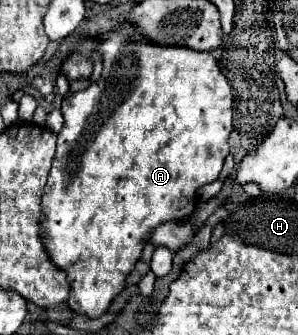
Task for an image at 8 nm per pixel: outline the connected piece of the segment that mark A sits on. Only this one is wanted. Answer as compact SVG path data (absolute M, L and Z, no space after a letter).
M124 19L116 27L118 31L106 33L98 41L98 53L104 59L104 71L100 81L92 83L88 89L78 91L68 95L62 101L62 115L64 115L64 127L58 133L58 149L52 161L52 169L48 175L48 183L44 187L44 199L42 199L42 243L46 245L46 253L50 255L50 261L62 269L68 277L70 283L70 295L66 305L70 311L78 315L86 315L90 319L100 317L102 313L108 311L112 299L126 287L126 277L134 271L136 261L142 255L144 243L152 237L154 229L166 221L176 221L176 219L186 219L194 211L194 201L196 201L196 191L204 183L212 183L218 179L222 163L228 155L228 137L232 131L232 89L220 67L216 65L214 57L210 53L200 53L192 51L188 47L160 47L148 43L130 23Z

